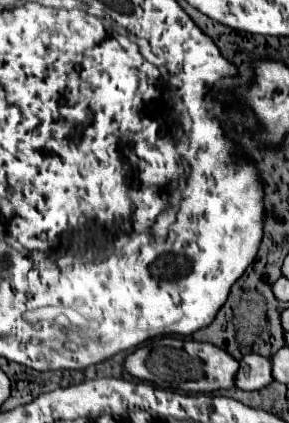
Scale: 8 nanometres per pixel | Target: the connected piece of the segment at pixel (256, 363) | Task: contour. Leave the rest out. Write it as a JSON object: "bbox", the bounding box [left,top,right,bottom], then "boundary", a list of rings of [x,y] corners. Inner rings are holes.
{"bbox":[237,354,273,390],"boundary":[[[247,354],[241,360],[241,368],[237,372],[237,388],[241,390],[259,390],[273,382],[271,360],[259,354]]]}

